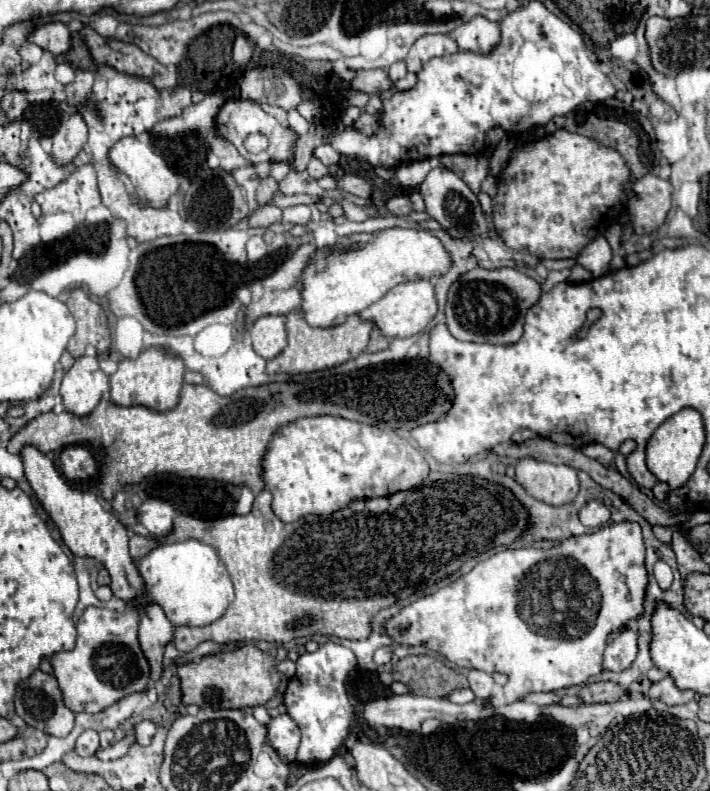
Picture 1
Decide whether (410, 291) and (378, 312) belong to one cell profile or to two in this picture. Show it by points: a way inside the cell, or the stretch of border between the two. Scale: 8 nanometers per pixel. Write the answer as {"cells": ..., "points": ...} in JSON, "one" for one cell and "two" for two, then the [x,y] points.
{"cells":"one","points":[[393,300]]}

